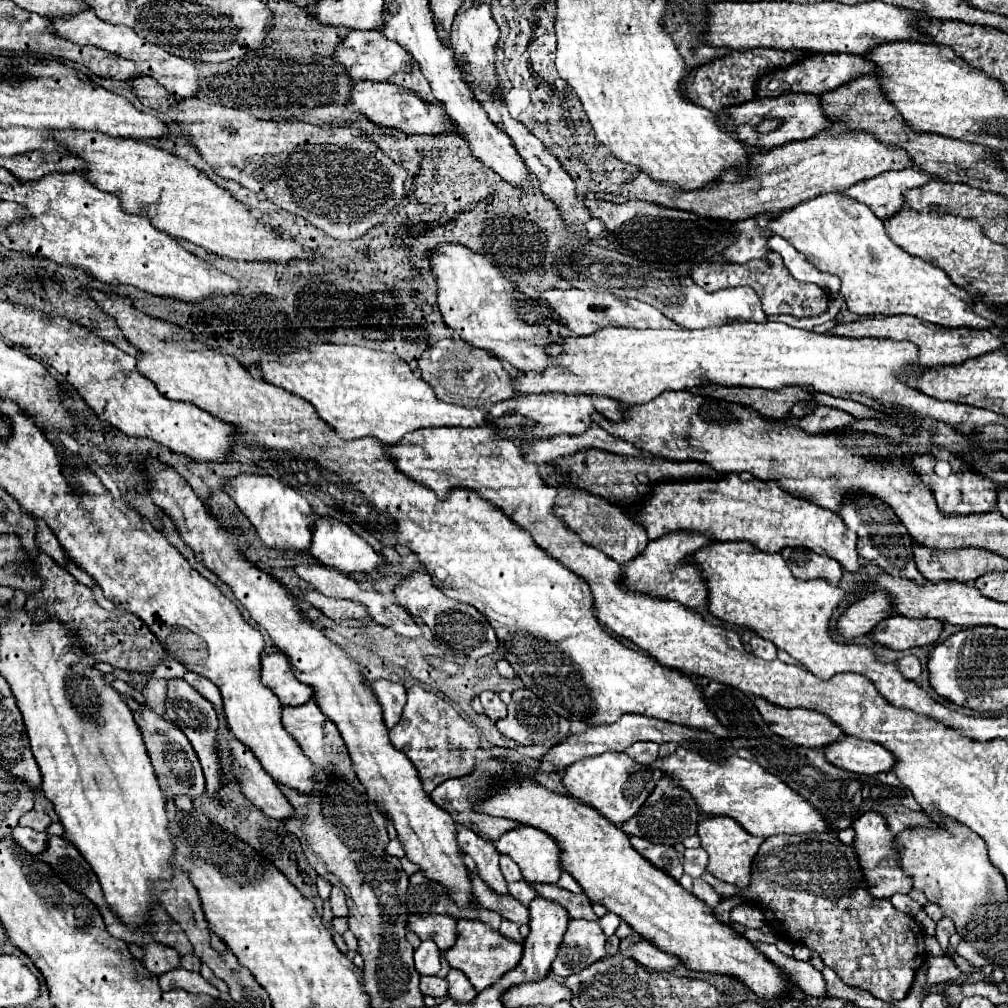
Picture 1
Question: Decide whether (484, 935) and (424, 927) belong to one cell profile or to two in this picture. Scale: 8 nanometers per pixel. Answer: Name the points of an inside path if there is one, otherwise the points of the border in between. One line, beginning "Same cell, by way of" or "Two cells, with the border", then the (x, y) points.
Two cells, with the border (442, 954), (444, 952), (447, 952), (448, 950), (450, 950), (450, 948), (453, 948), (457, 944), (456, 940), (458, 919)

